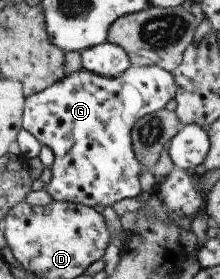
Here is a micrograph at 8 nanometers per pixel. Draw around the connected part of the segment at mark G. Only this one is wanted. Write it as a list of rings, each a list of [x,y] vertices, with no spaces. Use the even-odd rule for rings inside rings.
[[[147,65],[142,67],[130,66],[122,72],[121,75],[116,77],[104,77],[95,74],[94,72],[81,69],[71,74],[65,75],[60,81],[52,84],[49,88],[42,90],[41,92],[32,94],[26,97],[24,102],[24,111],[22,114],[22,128],[27,132],[30,132],[36,139],[45,146],[48,146],[54,154],[53,166],[50,166],[52,170],[52,179],[45,189],[54,198],[55,201],[70,202],[70,203],[81,203],[82,205],[87,205],[88,207],[97,206],[113,206],[115,202],[123,200],[123,198],[133,197],[141,194],[139,185],[139,173],[140,173],[140,162],[135,156],[133,145],[132,145],[132,128],[135,123],[143,116],[151,114],[156,110],[166,108],[165,105],[169,100],[174,99],[176,95],[176,84],[174,81],[174,76],[172,73],[167,72],[157,65]]]

